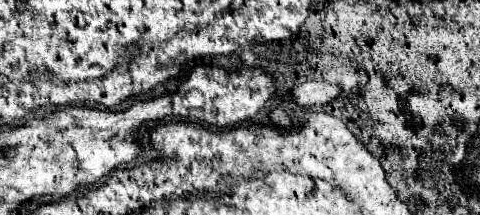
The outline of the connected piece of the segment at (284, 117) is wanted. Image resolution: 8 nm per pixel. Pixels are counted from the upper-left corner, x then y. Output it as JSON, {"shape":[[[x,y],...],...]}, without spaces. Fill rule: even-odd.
{"shape":[[[276,107],[276,109],[272,109],[272,113],[270,113],[270,121],[274,123],[274,125],[278,125],[278,127],[284,127],[284,129],[290,129],[292,127],[292,123],[290,123],[290,115],[284,111],[284,107]]]}

